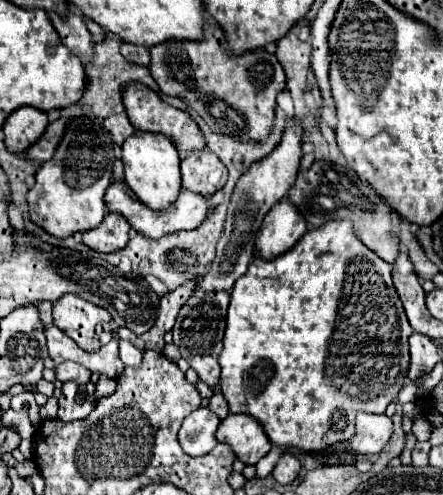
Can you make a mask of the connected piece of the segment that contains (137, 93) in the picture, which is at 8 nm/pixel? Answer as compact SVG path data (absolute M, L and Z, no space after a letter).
M129 83L123 91L123 105L125 111L129 115L131 125L137 131L151 131L151 133L163 133L165 137L169 137L173 141L173 145L177 147L179 153L191 153L191 151L201 151L205 149L205 137L199 129L199 125L191 119L191 115L187 111L179 111L171 105L167 105L165 101L161 101L161 97L151 91L147 85L141 83Z

